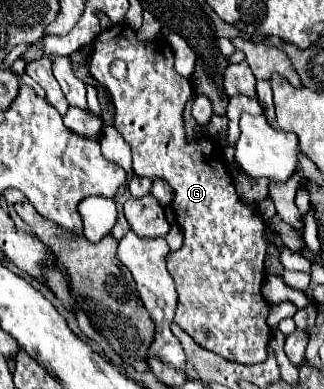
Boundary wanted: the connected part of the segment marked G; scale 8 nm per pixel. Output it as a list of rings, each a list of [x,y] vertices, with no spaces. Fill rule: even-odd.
[[[114,25],[108,31],[102,31],[94,43],[94,53],[88,65],[92,77],[110,91],[114,109],[116,109],[116,131],[124,137],[124,141],[132,147],[132,171],[138,177],[148,179],[164,179],[172,191],[172,209],[176,213],[176,221],[184,231],[184,245],[166,255],[166,265],[170,275],[176,281],[178,289],[178,307],[174,321],[202,347],[230,359],[236,363],[262,363],[268,355],[268,343],[272,337],[272,329],[268,325],[270,305],[266,303],[260,287],[264,281],[264,259],[268,251],[268,243],[264,239],[266,221],[260,215],[256,205],[244,203],[236,189],[228,167],[222,163],[224,155],[220,145],[210,137],[200,137],[196,141],[188,141],[184,131],[184,107],[192,97],[192,83],[176,73],[174,55],[170,45],[164,39],[142,43],[136,39],[136,31],[130,25]],[[114,59],[124,59],[128,65],[126,81],[116,81],[108,67]]]

